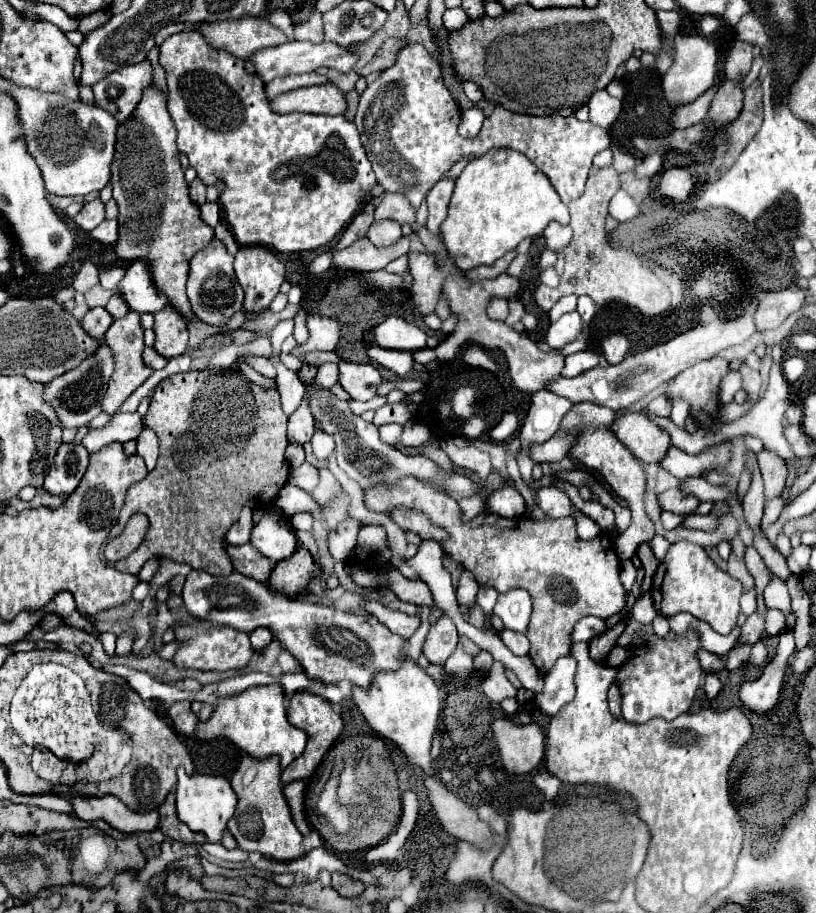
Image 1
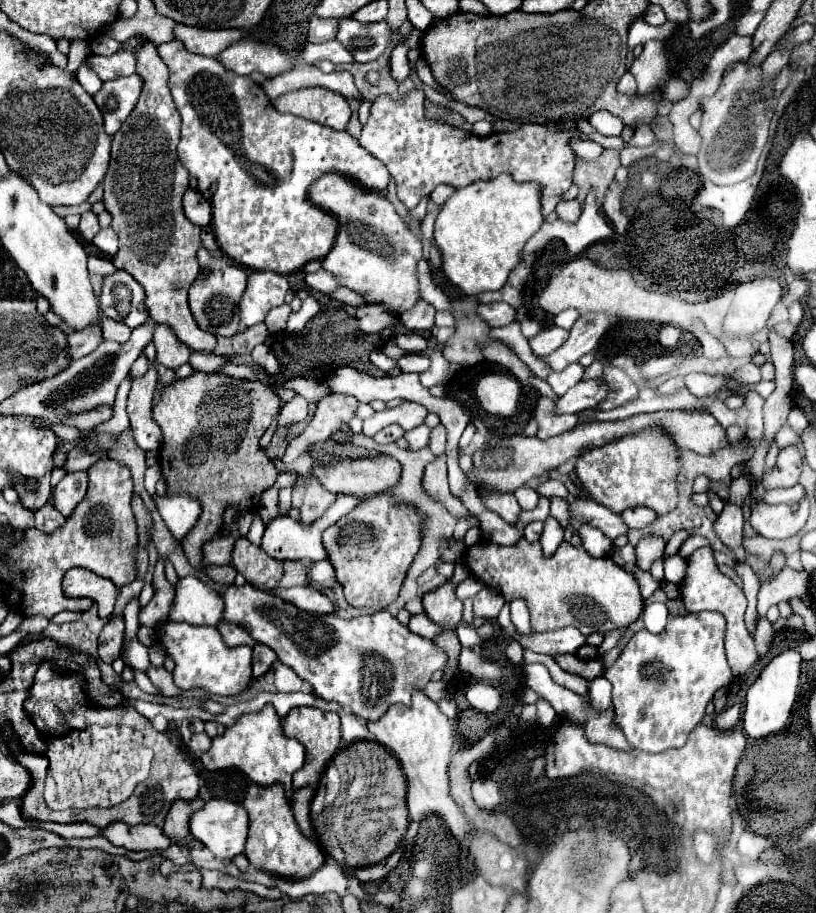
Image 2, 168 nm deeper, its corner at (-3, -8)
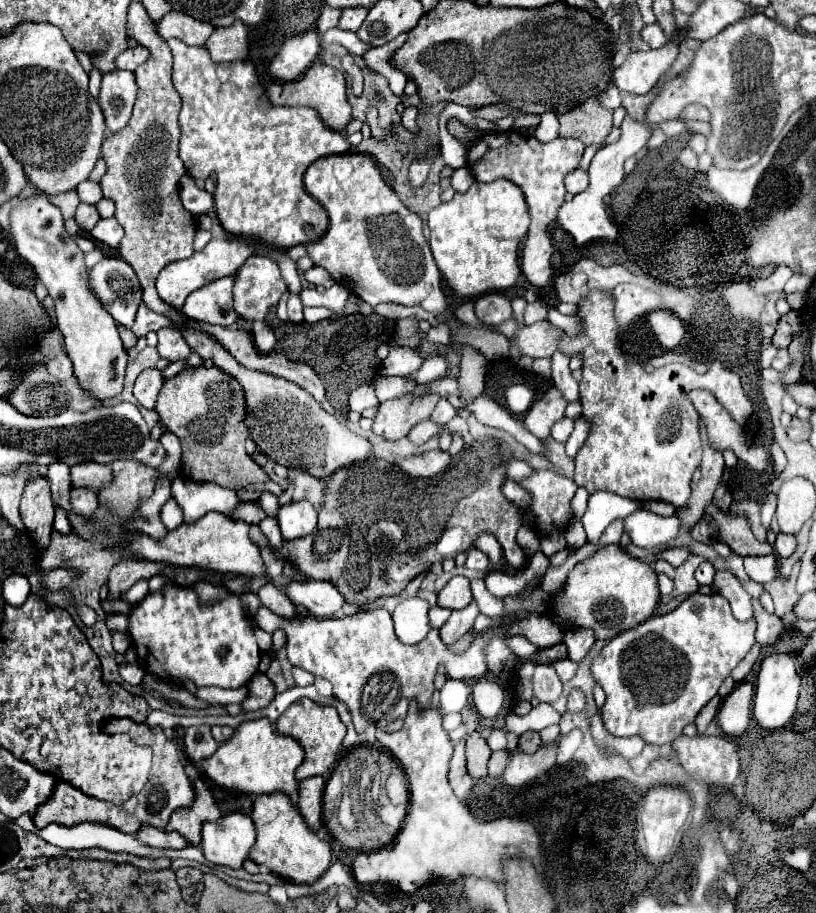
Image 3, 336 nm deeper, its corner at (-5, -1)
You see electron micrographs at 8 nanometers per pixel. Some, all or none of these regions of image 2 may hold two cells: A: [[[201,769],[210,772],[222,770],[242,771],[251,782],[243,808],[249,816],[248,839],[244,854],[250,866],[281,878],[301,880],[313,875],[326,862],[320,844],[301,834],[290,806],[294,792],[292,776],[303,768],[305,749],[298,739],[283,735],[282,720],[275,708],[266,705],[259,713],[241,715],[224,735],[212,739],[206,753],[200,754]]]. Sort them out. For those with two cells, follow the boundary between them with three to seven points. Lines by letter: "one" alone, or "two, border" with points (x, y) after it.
A: two, border (251, 783), (265, 786), (278, 783), (289, 800)

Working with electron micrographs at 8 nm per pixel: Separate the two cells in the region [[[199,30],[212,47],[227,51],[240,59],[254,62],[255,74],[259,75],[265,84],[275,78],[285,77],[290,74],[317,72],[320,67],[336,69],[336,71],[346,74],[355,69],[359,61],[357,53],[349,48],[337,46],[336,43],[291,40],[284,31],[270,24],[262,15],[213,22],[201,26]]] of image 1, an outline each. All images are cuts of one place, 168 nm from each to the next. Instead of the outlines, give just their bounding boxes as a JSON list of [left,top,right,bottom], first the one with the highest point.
[[199,15,291,60],[251,40,359,84]]

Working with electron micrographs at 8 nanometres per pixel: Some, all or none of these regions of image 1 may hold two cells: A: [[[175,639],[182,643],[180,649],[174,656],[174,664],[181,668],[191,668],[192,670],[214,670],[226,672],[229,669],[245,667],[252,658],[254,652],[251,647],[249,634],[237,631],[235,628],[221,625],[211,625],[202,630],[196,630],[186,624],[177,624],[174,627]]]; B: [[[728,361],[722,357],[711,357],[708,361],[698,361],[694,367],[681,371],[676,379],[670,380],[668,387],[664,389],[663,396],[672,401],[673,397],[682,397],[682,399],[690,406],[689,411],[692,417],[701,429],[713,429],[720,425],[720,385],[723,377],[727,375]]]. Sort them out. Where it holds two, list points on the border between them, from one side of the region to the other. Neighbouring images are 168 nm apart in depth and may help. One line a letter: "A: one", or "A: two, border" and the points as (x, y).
A: one
B: one

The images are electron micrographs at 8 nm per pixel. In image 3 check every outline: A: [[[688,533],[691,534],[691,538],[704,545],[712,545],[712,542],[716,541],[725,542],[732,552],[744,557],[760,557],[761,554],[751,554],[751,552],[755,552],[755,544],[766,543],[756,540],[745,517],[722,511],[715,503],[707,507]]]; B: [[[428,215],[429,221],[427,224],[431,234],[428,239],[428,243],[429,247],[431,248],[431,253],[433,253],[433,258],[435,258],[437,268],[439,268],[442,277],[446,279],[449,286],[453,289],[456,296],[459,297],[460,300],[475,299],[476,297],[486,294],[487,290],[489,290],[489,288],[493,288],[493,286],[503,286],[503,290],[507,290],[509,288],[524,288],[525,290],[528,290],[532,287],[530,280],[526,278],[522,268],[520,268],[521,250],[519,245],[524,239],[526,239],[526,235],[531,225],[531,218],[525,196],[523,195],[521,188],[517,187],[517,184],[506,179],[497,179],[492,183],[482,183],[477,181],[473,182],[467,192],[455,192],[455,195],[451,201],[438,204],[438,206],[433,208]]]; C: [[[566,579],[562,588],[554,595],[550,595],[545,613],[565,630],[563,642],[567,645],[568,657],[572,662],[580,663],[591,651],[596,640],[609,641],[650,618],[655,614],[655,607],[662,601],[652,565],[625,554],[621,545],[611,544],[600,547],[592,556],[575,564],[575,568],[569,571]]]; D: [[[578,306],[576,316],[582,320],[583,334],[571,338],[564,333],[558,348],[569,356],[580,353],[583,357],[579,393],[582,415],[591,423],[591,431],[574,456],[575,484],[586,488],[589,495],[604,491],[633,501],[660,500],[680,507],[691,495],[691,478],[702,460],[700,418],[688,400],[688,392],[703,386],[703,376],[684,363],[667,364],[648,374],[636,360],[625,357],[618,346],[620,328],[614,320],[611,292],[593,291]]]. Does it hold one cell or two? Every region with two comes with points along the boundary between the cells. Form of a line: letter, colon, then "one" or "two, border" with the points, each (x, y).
A: one
B: one
C: two, border (565, 630), (572, 626), (588, 627), (596, 639)
D: one

